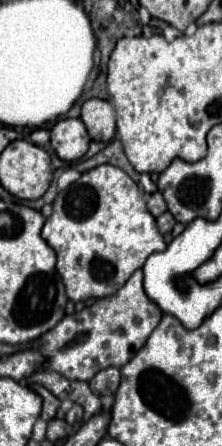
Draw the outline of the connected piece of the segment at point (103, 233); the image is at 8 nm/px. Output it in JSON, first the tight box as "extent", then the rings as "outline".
{"extent":[43,165,167,301],"outline":[[[99,165],[81,175],[77,183],[61,191],[53,201],[53,215],[45,221],[43,239],[57,253],[57,273],[71,301],[87,301],[89,297],[109,297],[117,293],[125,281],[143,267],[151,253],[163,251],[167,245],[157,229],[155,217],[149,213],[143,193],[135,181],[115,165]]]}

